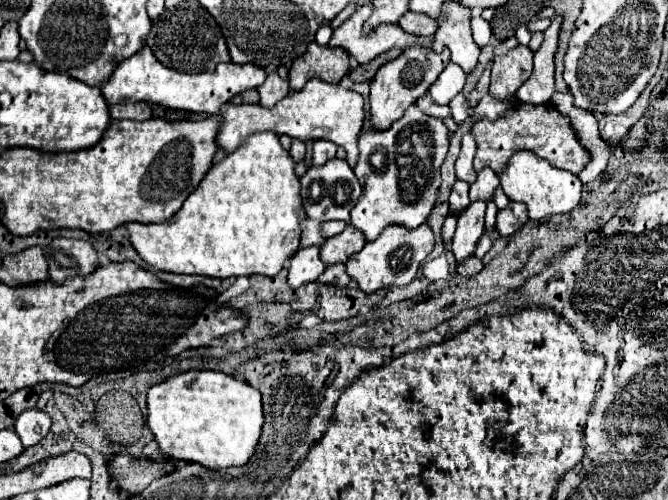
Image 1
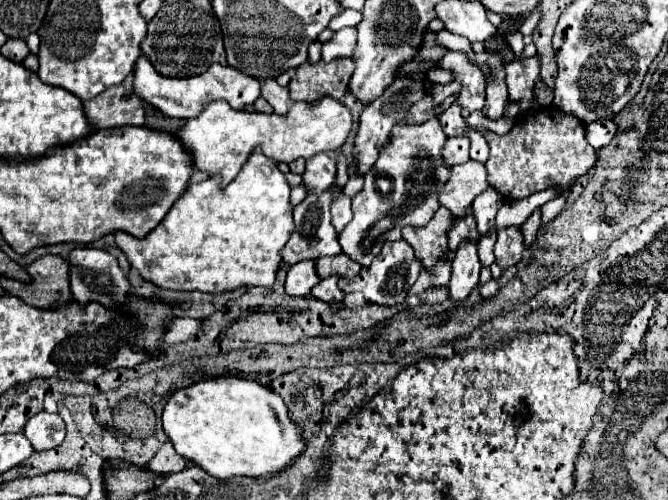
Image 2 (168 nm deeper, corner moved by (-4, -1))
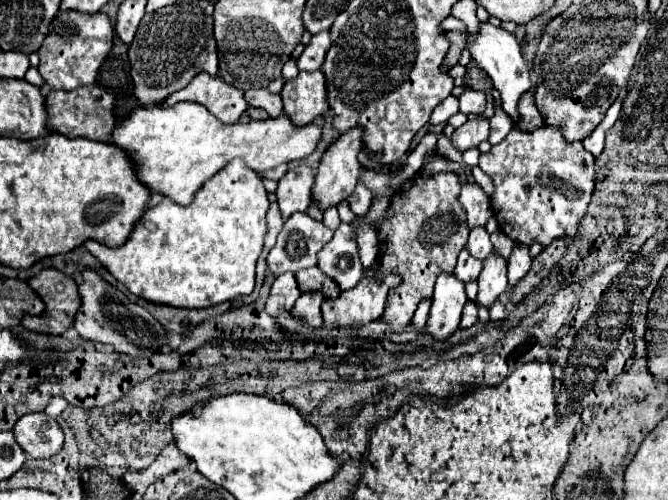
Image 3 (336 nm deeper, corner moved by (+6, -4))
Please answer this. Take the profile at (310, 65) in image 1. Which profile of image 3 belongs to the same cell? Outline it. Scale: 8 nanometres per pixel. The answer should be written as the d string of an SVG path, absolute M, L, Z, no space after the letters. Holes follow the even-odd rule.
M300 72L294 80L288 80L282 90L282 100L284 112L294 126L306 126L318 116L324 116L328 112L328 102L322 72Z

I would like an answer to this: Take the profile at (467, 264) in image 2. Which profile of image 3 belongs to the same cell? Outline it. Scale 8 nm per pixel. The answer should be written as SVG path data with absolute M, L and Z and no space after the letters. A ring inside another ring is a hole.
M454 274L440 276L436 280L430 318L426 322L424 334L440 342L448 340L460 324L464 304L466 304L464 284L460 284L460 280L456 280Z

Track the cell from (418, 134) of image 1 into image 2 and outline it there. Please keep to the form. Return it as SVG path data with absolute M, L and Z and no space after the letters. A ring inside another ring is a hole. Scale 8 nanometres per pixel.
M428 119L426 123L420 123L420 125L406 125L406 123L394 125L390 133L390 141L382 147L376 165L370 169L370 173L366 173L364 189L352 199L354 219L344 227L344 231L338 237L342 251L346 251L352 261L358 261L362 267L370 265L372 259L378 257L384 241L402 239L402 227L406 225L422 227L434 217L440 205L438 195L444 189L442 185L446 185L450 177L450 169L452 169L444 163L444 157L442 157L444 145L446 145L446 135L438 119ZM380 175L386 175L392 179L388 193L382 193L380 187L376 185L376 179ZM396 211L402 211L402 215L400 219L396 219L392 229L386 233L376 233L374 225L382 217L394 215Z

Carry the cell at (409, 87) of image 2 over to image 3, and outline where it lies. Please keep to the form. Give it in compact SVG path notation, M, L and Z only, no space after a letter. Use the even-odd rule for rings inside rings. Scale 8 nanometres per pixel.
M352 128L348 130L348 134L342 134L334 144L330 144L330 148L322 154L320 166L316 168L316 176L314 176L314 186L312 186L312 202L316 202L322 212L332 206L338 206L354 190L360 176L360 164L356 160L360 150L362 150L362 130Z

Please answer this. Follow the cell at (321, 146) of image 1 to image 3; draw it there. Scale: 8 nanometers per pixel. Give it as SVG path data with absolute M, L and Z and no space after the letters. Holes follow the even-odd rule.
M298 166L290 170L280 182L278 182L278 206L282 212L284 222L294 214L294 212L306 212L308 206L312 204L310 190L312 190L312 180L314 172L308 166Z

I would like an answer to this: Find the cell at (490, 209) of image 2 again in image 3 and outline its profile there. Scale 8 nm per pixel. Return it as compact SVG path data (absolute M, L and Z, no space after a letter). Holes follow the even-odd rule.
M472 228L470 230L470 238L468 238L468 244L466 244L466 250L474 256L474 258L488 258L488 254L492 252L492 242L490 242L490 236L484 228Z

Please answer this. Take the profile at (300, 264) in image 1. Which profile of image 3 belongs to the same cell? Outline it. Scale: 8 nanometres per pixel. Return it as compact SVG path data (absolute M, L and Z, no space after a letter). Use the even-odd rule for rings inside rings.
M284 272L280 276L276 276L272 288L270 288L272 296L284 296L284 310L290 310L294 306L294 302L300 296L300 288L294 280L292 272Z

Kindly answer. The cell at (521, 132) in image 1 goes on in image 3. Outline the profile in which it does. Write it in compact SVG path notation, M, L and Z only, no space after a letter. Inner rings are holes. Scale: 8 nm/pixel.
M542 126L534 132L512 128L500 144L492 146L490 152L480 154L478 166L496 184L496 192L492 196L492 210L500 224L500 230L508 238L518 240L524 246L532 246L534 242L540 242L542 248L546 248L556 238L576 236L578 222L586 214L586 208L592 200L594 182L596 182L594 156L586 152L582 144L568 144L564 136L560 136L560 132L548 126Z

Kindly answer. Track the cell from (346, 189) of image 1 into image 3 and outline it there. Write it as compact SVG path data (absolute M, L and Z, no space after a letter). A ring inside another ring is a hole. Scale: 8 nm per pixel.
M296 212L296 216L292 216L278 234L276 246L268 252L268 268L272 274L282 274L316 266L316 256L330 238L332 230L322 222Z

